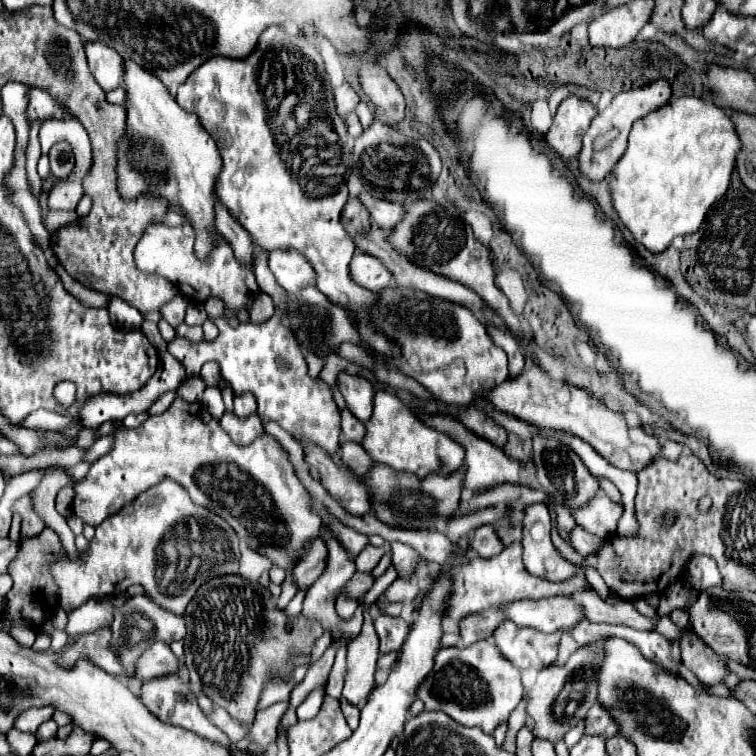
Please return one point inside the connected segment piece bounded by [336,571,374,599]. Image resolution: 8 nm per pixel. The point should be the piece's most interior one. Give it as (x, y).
(359, 585)

